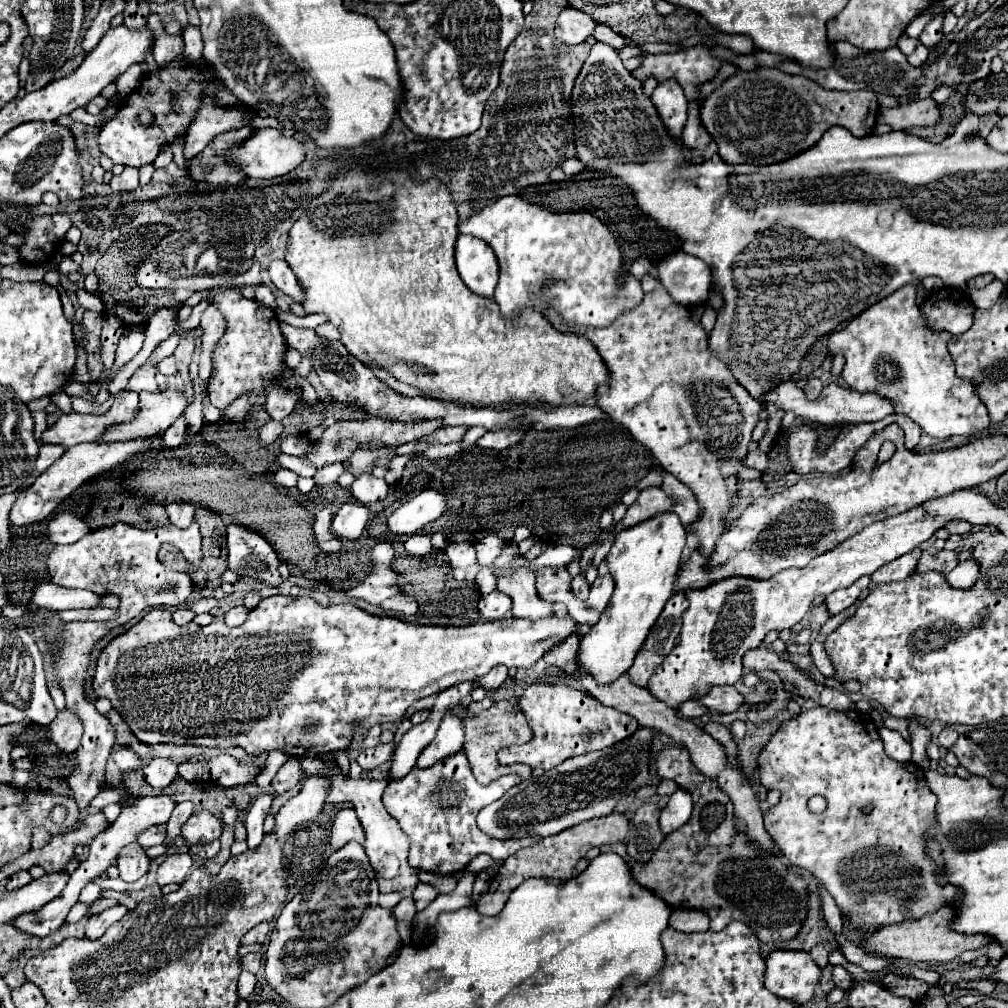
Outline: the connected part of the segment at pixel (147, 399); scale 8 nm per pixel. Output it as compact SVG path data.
M164 390L156 394L140 392L140 404L142 404L142 412L138 420L112 428L100 440L130 440L134 436L162 434L166 428L174 424L174 420L182 416L188 400L182 392Z

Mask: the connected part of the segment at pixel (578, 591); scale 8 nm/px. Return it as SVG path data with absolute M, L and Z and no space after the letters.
M578 574L578 576L572 580L572 588L570 588L570 592L572 592L578 600L586 600L586 596L588 596L588 588L590 588L590 584L586 582L586 578Z

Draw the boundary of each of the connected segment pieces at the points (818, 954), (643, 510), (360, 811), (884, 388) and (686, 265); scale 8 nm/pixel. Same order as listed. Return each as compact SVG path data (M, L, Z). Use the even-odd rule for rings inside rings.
M836 942L818 944L818 946L814 946L814 948L810 950L810 956L814 958L814 962L816 962L820 968L824 968L824 966L828 964L828 952L834 950L834 948L836 948Z
M652 486L652 488L646 488L638 494L636 502L632 506L628 506L620 524L628 528L628 526L634 526L642 520L648 520L648 516L654 516L658 512L670 512L670 510L672 510L670 498L662 492L662 488Z
M302 758L300 760L302 768L306 770L306 774L330 774L332 780L332 788L328 794L328 802L336 804L336 802L346 802L350 800L356 808L356 814L364 826L366 832L366 854L370 858L370 864L374 868L376 874L376 882L382 894L390 894L390 892L402 892L404 896L412 896L414 886L418 884L416 878L416 870L408 866L406 858L408 858L408 840L406 834L398 828L398 822L386 812L386 808L382 806L382 792L386 788L386 780L372 780L372 778L344 778L344 774L340 772L338 766L334 768L324 768L324 762L320 758Z
M908 284L900 288L886 300L870 306L866 312L856 316L846 328L830 334L828 352L832 356L842 354L846 366L842 378L856 392L874 392L894 404L896 414L912 418L926 434L932 438L948 438L954 434L978 434L988 428L988 410L980 400L978 388L970 380L962 380L954 374L954 362L948 352L948 342L952 340L950 332L936 332L926 324L922 310L916 304L916 286Z
M676 252L656 264L658 278L672 300L684 308L700 306L710 292L710 266L690 254Z

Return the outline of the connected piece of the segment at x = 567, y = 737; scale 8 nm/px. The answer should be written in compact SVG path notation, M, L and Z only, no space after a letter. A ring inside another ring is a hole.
M532 682L526 686L524 694L518 698L518 708L526 716L534 736L528 744L522 746L508 746L498 752L498 760L502 764L528 764L530 768L552 770L568 758L602 750L614 742L624 740L630 736L638 722L634 716L618 714L614 708L608 708L594 700L590 694L570 688L568 684L556 682Z

